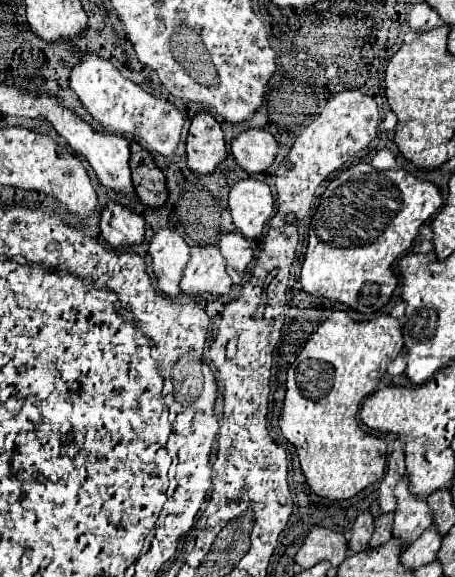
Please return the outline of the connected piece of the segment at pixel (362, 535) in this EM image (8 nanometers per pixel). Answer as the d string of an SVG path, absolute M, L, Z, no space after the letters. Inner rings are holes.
M362 512L354 526L352 526L352 538L348 540L348 548L352 552L360 552L360 550L366 550L368 548L368 540L374 532L374 518L370 512Z

